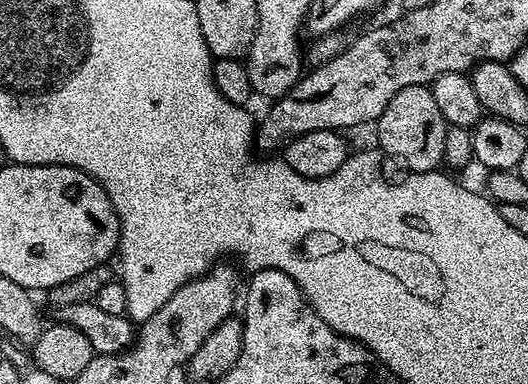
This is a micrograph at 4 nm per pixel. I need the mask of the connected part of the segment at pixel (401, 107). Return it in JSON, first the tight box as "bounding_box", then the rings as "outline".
{"bounding_box":[376,86,446,174],"outline":[[[408,86],[395,96],[395,100],[391,100],[391,104],[387,104],[387,108],[383,108],[381,117],[377,119],[376,145],[388,157],[390,154],[398,158],[406,166],[406,171],[422,174],[442,165],[446,127],[446,120],[439,112],[432,89],[429,86]]]}

